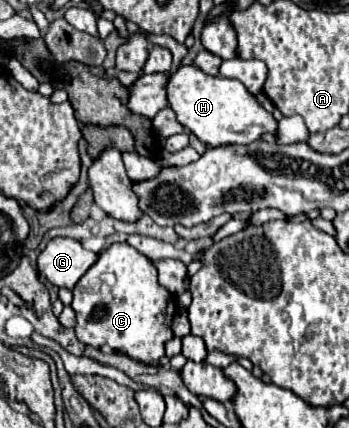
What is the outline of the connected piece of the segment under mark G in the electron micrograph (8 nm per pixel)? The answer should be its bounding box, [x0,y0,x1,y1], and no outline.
[37,238,97,290]

